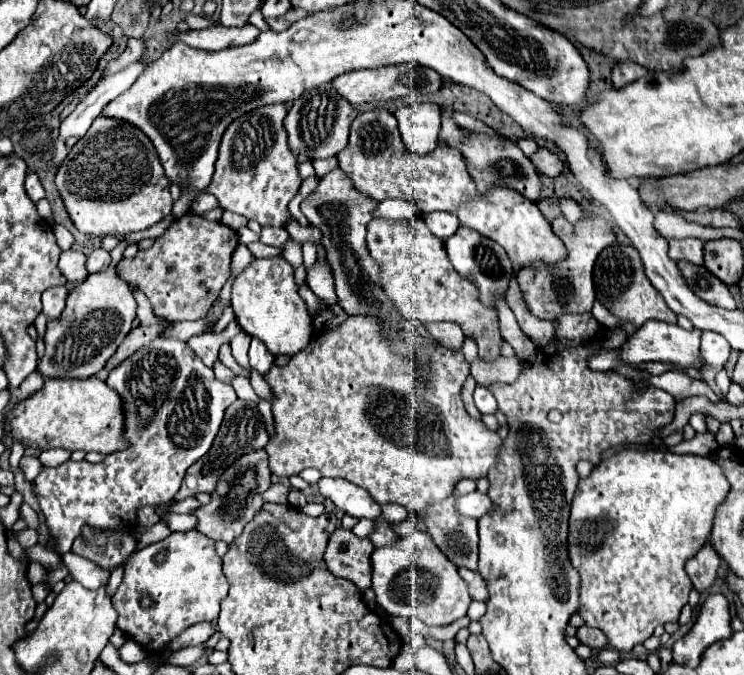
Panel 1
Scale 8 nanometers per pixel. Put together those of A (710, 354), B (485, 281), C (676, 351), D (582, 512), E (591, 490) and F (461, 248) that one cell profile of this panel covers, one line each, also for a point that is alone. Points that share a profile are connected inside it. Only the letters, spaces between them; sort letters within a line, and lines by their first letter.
A
B F
C
D E

